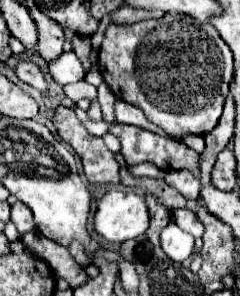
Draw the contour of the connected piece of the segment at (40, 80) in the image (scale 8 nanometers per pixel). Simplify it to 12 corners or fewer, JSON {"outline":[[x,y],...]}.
{"outline":[[20,61],[16,75],[26,85],[48,93],[48,81],[36,63]]}

